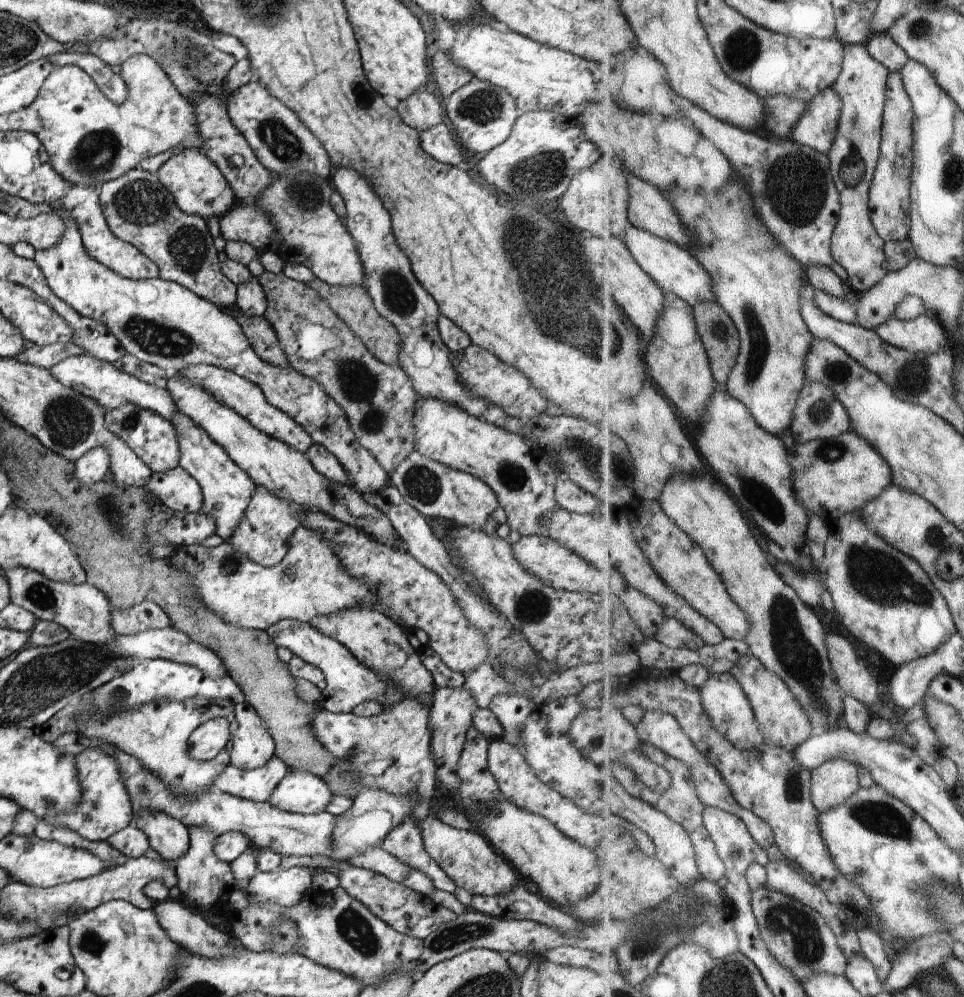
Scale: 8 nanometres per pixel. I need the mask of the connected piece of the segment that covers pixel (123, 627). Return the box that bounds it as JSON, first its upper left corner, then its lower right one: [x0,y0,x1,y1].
[111,599,171,635]

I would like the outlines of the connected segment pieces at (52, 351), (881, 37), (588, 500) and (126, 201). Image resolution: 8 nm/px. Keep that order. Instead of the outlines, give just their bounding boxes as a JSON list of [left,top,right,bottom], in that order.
[[16,342,86,370],[867,32,910,71],[555,476,605,514],[99,167,237,311]]

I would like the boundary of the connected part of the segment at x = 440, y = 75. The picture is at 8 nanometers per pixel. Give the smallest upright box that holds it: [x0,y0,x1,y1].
[428,52,474,98]

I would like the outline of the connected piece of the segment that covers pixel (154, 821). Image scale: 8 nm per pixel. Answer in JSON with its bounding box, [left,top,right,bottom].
[134,812,191,861]

